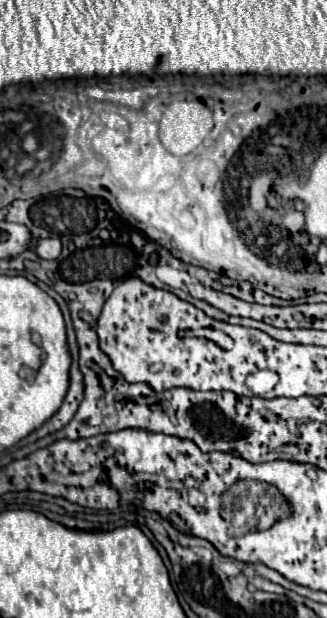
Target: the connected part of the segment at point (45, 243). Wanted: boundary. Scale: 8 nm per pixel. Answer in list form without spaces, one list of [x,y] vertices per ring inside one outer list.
[[[59,238],[39,240],[39,244],[37,244],[37,254],[39,254],[39,258],[43,258],[43,260],[55,260],[55,258],[59,258],[59,254],[61,254],[61,242],[59,242]]]

